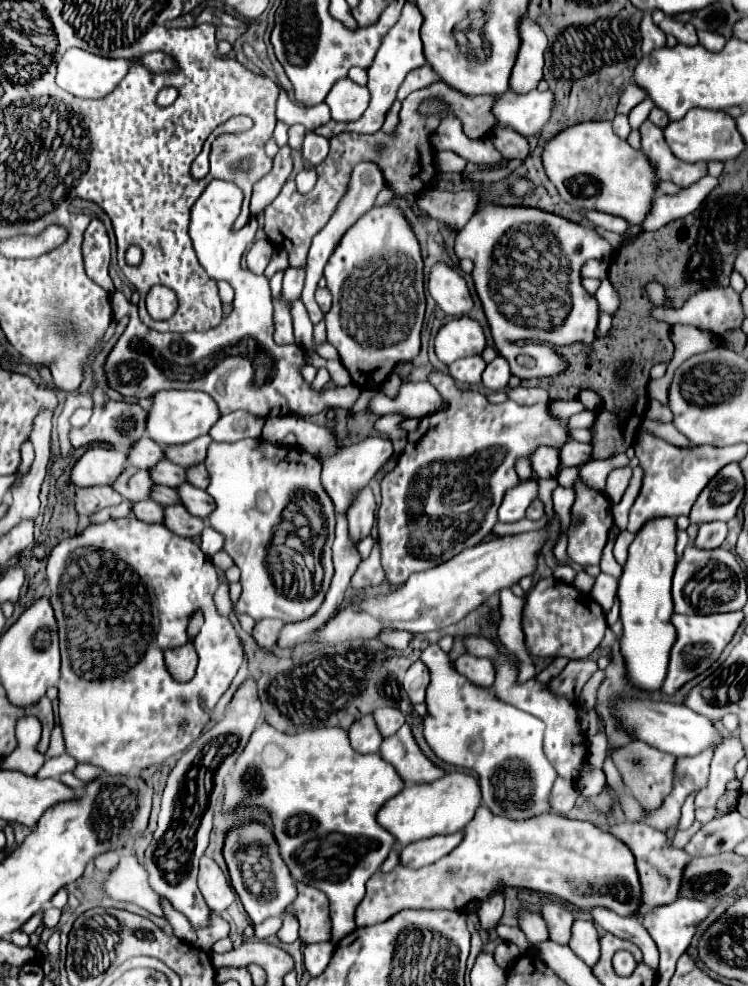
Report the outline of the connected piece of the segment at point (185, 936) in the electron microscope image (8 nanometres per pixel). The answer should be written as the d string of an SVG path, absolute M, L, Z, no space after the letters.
M163 899L163 911L165 911L167 921L169 921L171 927L173 927L173 933L175 933L179 939L187 941L187 943L195 943L197 933L193 931L193 927L189 927L189 921L187 921L179 911L175 911L173 905L171 905L169 901L165 901L165 899Z

